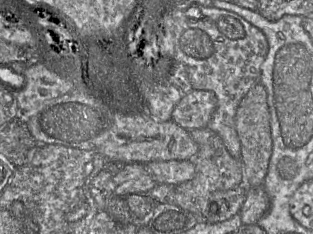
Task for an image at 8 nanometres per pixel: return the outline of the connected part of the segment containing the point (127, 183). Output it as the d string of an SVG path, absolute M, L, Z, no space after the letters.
M140 163L126 164L124 169L113 176L114 194L126 197L130 194L148 194L157 183Z

